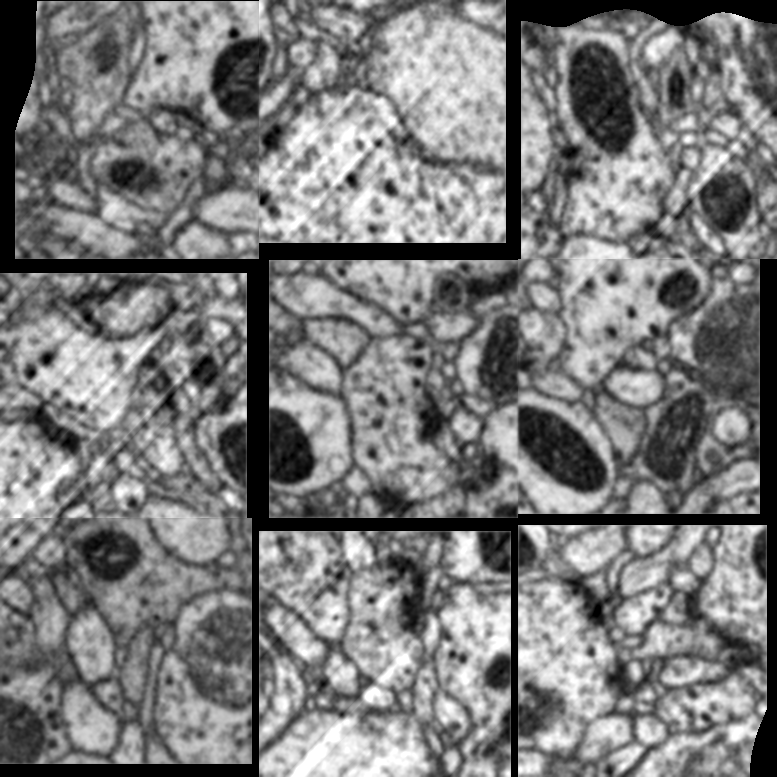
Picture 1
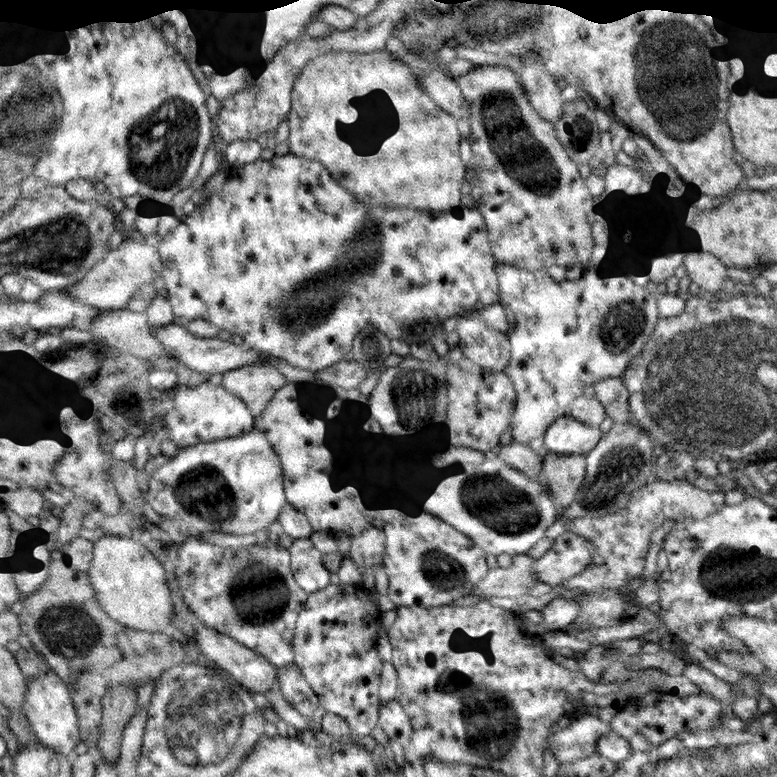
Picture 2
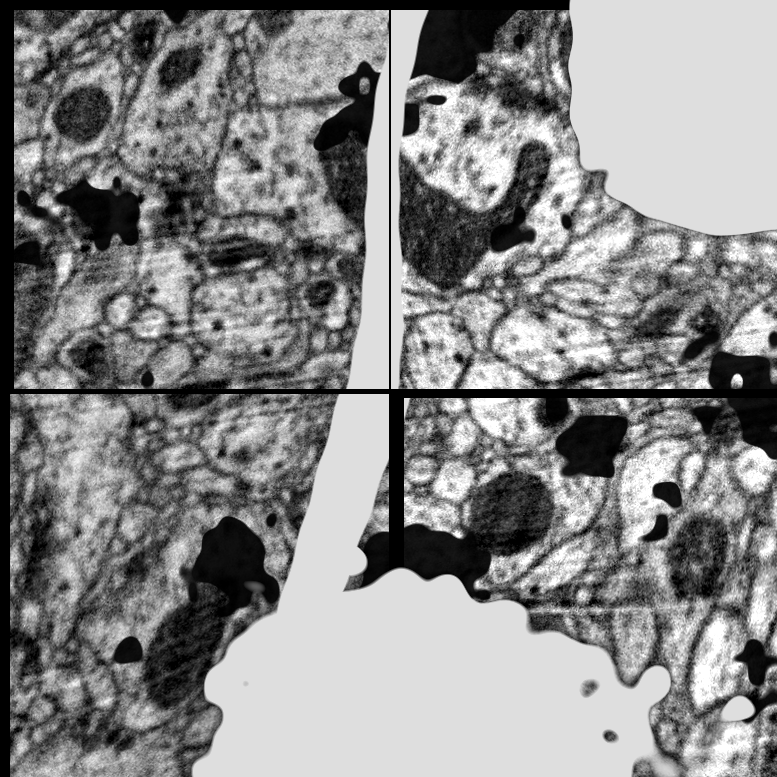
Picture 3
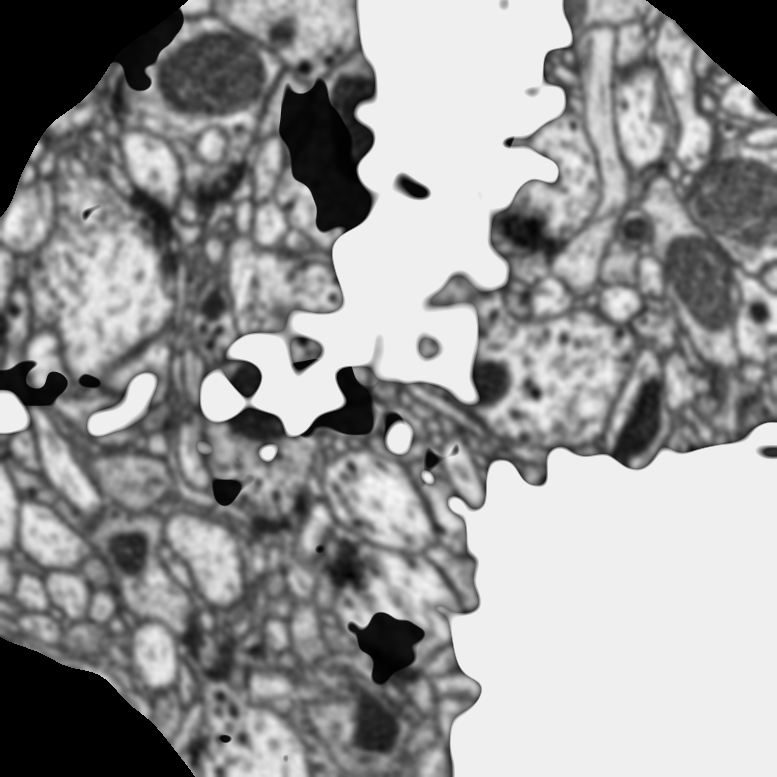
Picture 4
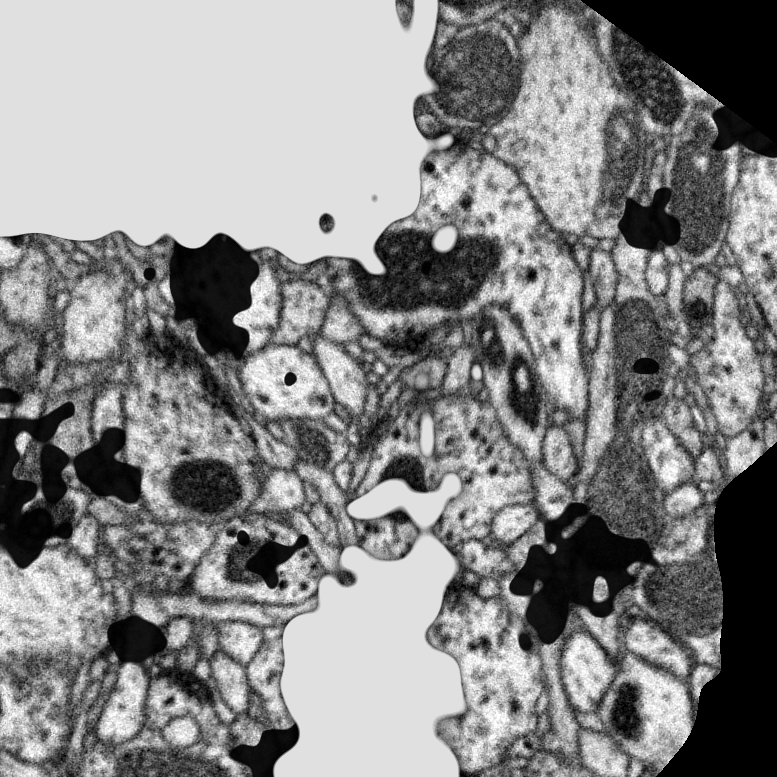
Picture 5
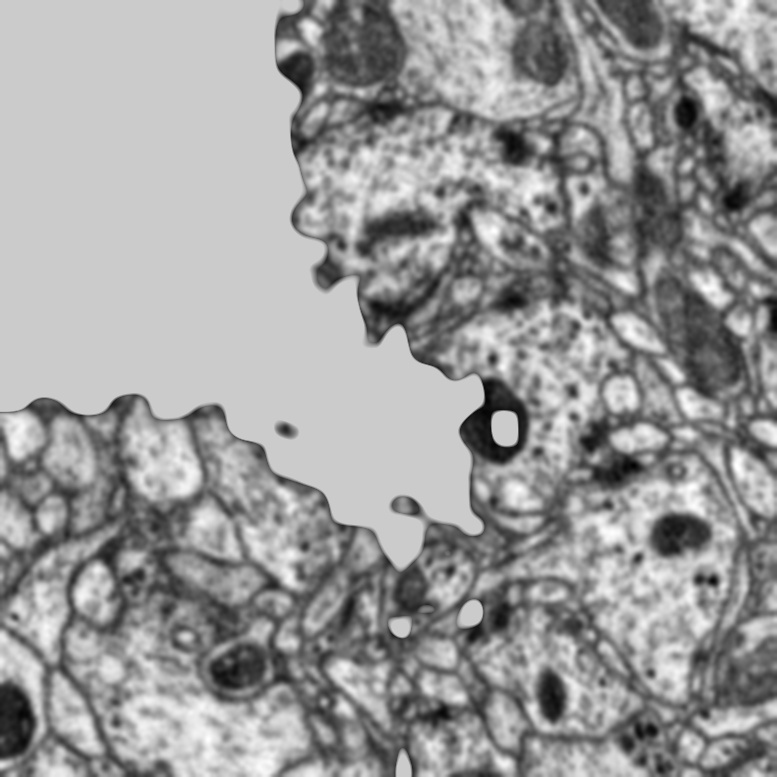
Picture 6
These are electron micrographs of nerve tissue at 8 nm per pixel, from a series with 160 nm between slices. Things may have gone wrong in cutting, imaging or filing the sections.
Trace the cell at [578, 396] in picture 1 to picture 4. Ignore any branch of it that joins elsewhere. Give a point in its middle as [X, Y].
[576, 261]

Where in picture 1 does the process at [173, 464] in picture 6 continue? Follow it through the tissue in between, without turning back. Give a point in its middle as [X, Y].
[188, 518]

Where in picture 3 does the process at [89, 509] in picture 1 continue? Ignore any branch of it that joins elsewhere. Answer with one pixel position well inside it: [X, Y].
[755, 466]

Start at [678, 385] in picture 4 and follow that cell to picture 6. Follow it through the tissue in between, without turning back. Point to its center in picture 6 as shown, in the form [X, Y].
[638, 334]

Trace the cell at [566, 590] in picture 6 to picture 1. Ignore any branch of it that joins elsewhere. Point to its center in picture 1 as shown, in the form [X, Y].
[642, 573]

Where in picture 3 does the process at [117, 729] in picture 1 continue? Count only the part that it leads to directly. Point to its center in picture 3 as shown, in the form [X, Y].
[716, 764]

